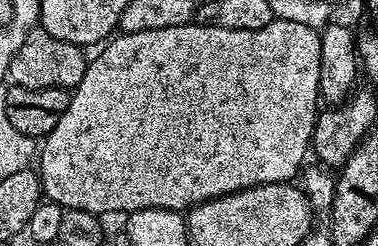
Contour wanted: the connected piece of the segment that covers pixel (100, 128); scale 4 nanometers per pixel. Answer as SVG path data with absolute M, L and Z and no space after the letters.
M273 18L270 25L253 31L183 25L128 34L120 33L111 41L105 42L102 50L104 52L97 59L93 58L89 62L82 81L71 92L72 100L66 113L62 113L62 121L58 121L58 125L54 125L54 129L43 140L42 150L38 155L38 163L40 159L38 174L43 194L49 200L62 201L67 209L86 209L97 213L105 213L104 211L127 213L141 211L147 207L184 213L197 207L199 203L205 203L247 187L295 180L298 172L305 166L304 154L309 154L312 130L315 128L318 114L316 103L321 102L318 89L320 31L317 28L307 27L298 21L277 18Z

